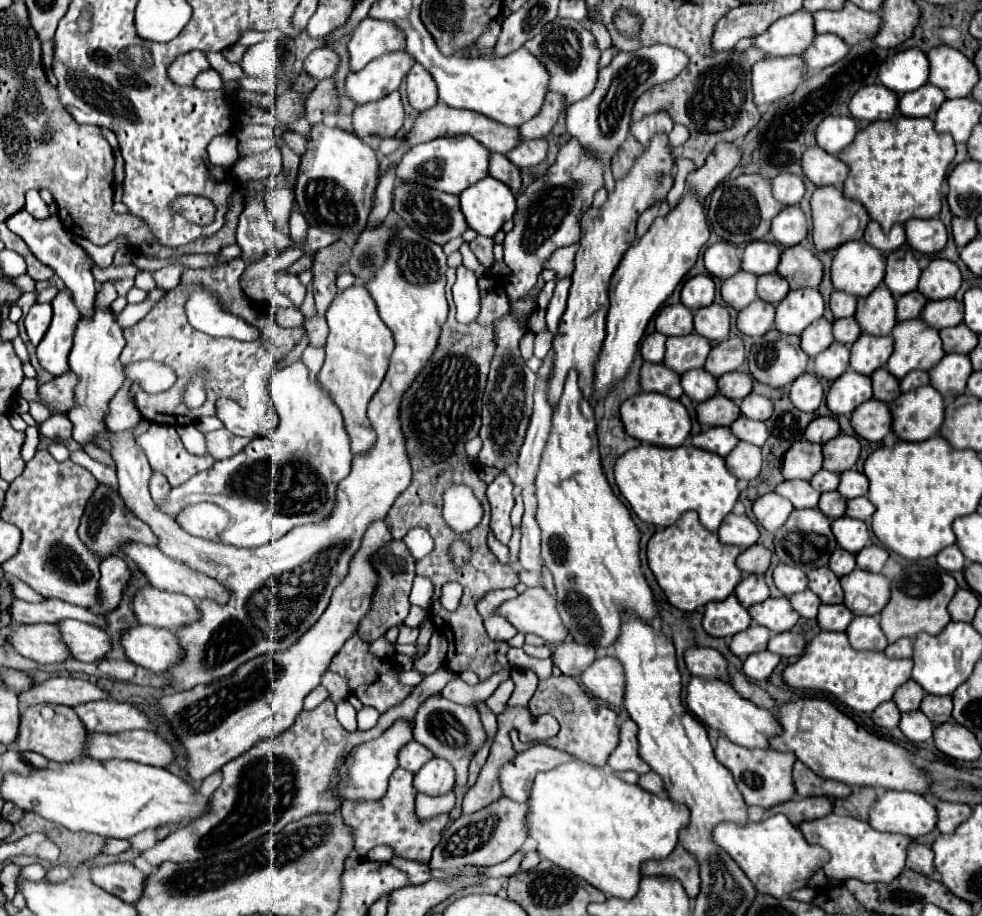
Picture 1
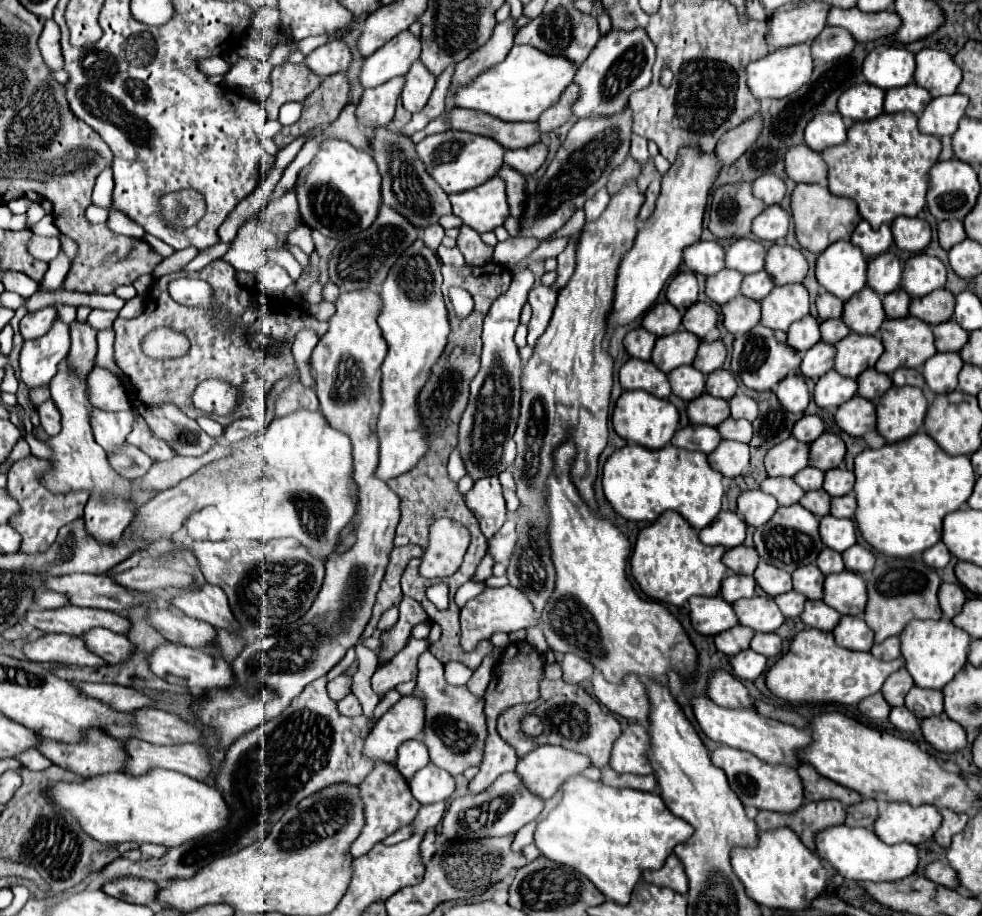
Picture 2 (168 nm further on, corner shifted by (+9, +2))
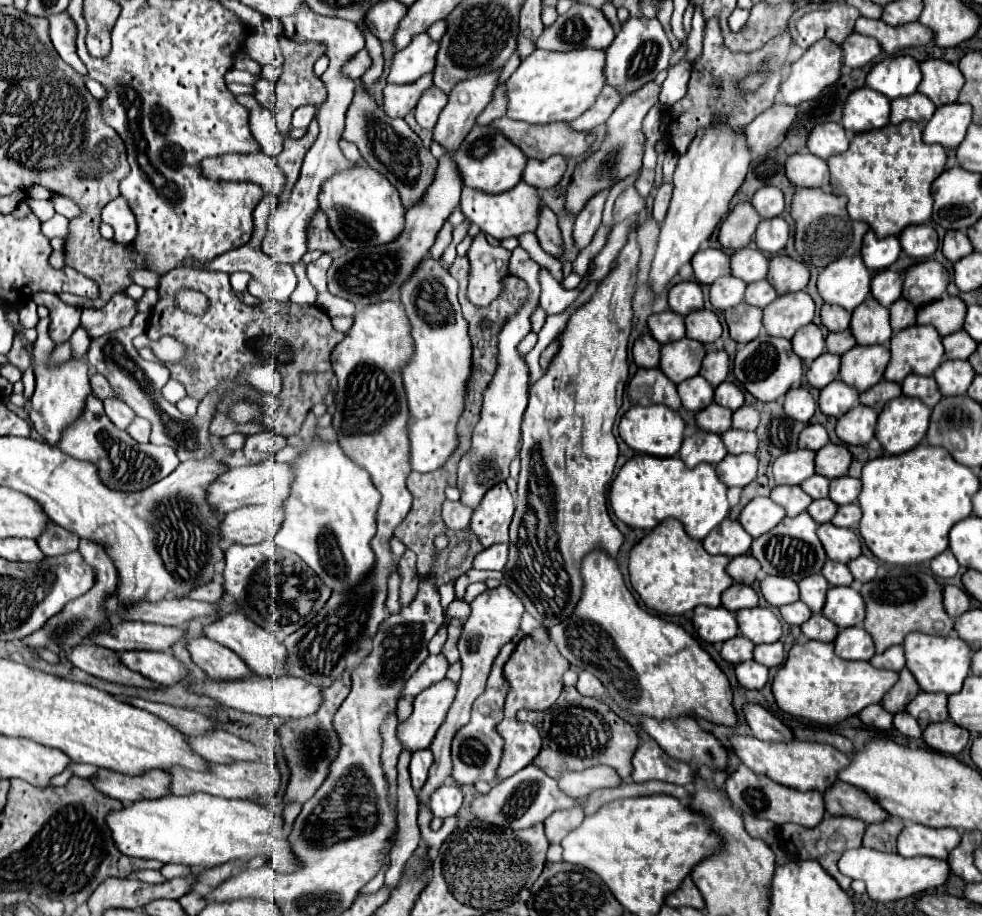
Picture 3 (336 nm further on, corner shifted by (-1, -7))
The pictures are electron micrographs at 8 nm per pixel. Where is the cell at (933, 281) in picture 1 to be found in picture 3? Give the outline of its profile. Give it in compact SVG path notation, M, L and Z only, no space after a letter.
M934 259L920 261L906 271L902 297L908 299L914 307L922 307L940 299L946 293L950 275L942 263Z

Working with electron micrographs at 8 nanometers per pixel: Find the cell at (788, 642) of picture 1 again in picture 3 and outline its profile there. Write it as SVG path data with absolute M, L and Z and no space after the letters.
M780 641L772 645L756 645L754 649L754 661L766 665L766 667L780 667L784 663L784 647Z

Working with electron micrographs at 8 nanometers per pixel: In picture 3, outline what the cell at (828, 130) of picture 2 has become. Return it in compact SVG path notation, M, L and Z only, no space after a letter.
M822 123L820 127L814 127L812 135L808 137L810 153L822 159L844 153L848 145L850 145L850 137L840 123Z

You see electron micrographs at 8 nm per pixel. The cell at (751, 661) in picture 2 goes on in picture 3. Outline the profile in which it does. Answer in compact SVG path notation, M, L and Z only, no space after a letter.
M754 659L736 665L736 679L746 689L762 689L768 681L768 675L770 675L768 667L756 663Z

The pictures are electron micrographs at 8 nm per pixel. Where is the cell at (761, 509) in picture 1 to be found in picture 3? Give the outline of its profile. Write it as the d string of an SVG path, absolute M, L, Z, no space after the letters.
M756 497L742 509L742 515L738 521L756 539L772 531L784 517L786 517L784 507L776 505L770 497Z

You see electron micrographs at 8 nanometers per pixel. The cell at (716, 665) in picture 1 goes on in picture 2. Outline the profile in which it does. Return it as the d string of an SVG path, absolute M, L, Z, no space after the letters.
M714 672L714 676L710 678L710 684L708 684L708 696L718 706L726 706L726 708L750 706L750 708L754 708L748 688L728 672Z

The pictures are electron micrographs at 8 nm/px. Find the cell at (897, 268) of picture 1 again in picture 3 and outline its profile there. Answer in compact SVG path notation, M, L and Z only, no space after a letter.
M884 269L880 273L874 275L872 279L872 295L884 303L884 307L890 307L896 299L900 299L902 295L902 273L892 271L892 269Z

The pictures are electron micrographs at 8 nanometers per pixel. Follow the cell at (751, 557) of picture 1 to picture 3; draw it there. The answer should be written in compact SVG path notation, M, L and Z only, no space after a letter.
M742 555L742 557L734 557L728 563L726 571L734 581L752 585L760 575L760 563L752 555Z

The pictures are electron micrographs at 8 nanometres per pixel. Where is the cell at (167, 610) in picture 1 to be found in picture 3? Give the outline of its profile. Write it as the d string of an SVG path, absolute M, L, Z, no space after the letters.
M208 637L190 639L186 649L192 661L212 679L242 679L250 675L250 669L234 651Z

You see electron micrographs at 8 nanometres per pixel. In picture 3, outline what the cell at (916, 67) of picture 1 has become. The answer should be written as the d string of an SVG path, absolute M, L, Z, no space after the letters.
M910 55L888 57L876 63L866 77L866 85L878 93L884 93L888 99L916 93L920 81L922 73L918 61Z

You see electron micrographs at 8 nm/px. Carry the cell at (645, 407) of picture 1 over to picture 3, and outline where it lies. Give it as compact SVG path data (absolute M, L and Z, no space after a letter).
M634 405L620 419L618 433L624 439L624 443L634 451L656 455L656 457L674 457L680 451L684 439L684 421L676 411L664 405L648 405L648 407Z

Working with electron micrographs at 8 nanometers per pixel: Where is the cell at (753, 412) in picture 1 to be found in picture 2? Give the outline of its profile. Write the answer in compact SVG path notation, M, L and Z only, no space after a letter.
M736 394L730 400L730 416L732 418L744 418L744 420L754 420L758 416L758 404L746 394Z

